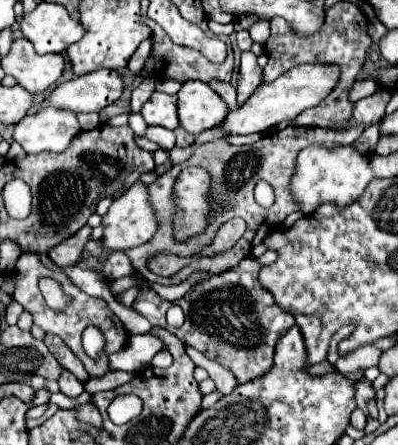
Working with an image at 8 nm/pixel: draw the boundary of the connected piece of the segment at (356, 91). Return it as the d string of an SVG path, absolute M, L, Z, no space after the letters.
M373 80L358 81L350 91L349 99L356 103L358 100L374 94L378 90L378 85Z

